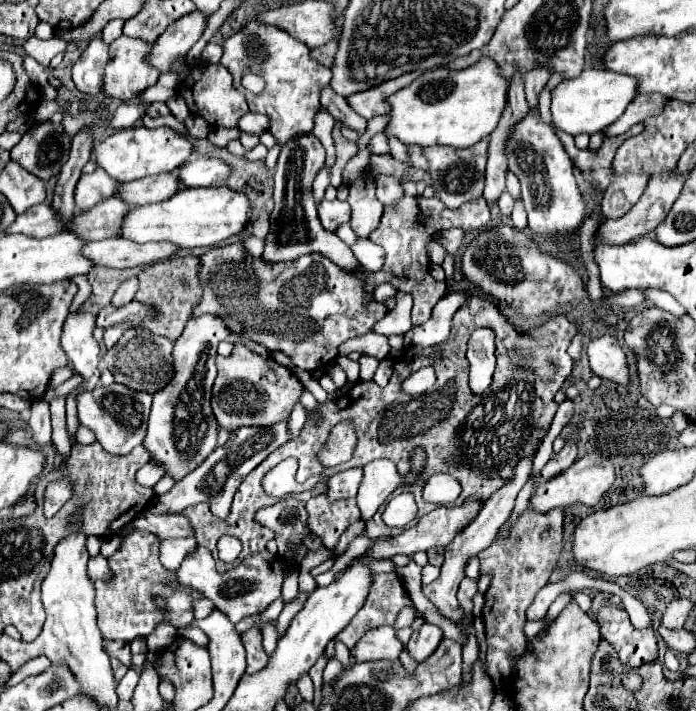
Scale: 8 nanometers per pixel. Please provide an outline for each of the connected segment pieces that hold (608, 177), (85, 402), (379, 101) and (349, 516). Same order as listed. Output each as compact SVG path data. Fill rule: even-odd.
M635 124L629 132L625 132L625 134L621 134L621 136L605 138L603 146L601 146L597 152L591 150L591 148L579 150L579 148L575 146L575 142L573 142L573 136L565 134L563 130L557 130L557 134L559 134L559 140L561 140L563 146L565 146L565 152L567 152L569 158L573 160L575 168L579 168L581 176L583 176L593 188L599 188L601 192L605 192L607 186L609 186L609 182L613 180L613 168L611 168L611 164L613 164L613 158L615 158L617 148L619 148L629 136L637 136L637 134L641 134L643 130L645 130L643 124Z
M121 384L97 386L93 392L83 392L77 398L79 422L91 428L97 436L97 442L111 454L129 454L135 446L139 446L145 438L147 418L151 408L151 394L129 390Z
M425 72L401 74L389 82L381 82L379 86L373 86L373 90L353 94L347 102L353 106L353 110L359 116L363 116L367 120L373 116L379 116L379 114L389 114L389 102L385 102L385 98L389 98L389 94L395 94L397 90L405 88L409 82L413 82L413 78L417 78L421 74L425 74Z
M321 494L305 502L305 508L309 512L311 532L317 534L327 548L333 548L345 528L361 518L355 498L329 502L327 494Z

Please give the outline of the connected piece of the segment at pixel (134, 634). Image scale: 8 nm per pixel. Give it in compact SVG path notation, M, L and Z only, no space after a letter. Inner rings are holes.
M133 530L127 534L121 548L109 558L109 566L113 570L113 580L109 584L95 582L95 606L103 638L131 642L149 636L161 622L167 622L177 630L187 628L193 622L193 602L203 598L203 594L181 586L177 574L159 562L159 538L155 534L147 530ZM157 596L165 600L165 606L157 604Z

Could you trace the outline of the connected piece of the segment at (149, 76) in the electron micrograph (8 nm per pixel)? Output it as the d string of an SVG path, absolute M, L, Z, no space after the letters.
M119 36L109 46L109 66L105 66L105 82L101 88L101 96L129 102L133 94L141 94L157 82L159 70L153 70L143 62L149 52L149 44Z

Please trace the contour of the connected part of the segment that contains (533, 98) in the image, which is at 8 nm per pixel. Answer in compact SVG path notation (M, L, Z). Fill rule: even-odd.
M531 70L531 72L527 72L525 76L523 76L523 80L525 80L525 94L527 94L527 102L529 102L529 108L531 110L537 110L537 106L539 106L539 94L541 94L541 90L543 90L543 86L547 84L547 80L549 80L549 72L547 70Z

